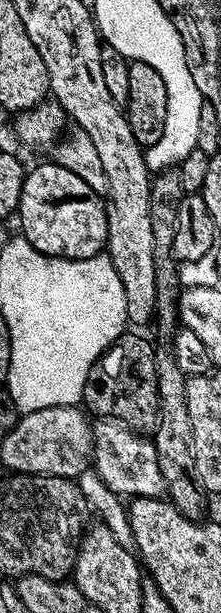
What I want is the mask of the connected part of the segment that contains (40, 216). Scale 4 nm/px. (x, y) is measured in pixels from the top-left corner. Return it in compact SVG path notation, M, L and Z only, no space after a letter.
M50 166L51 168L30 169L23 178L23 202L21 217L23 229L21 235L30 240L33 247L38 248L47 256L88 257L97 256L105 248L105 204L102 199L95 200L94 191L79 176L71 175L67 168Z

